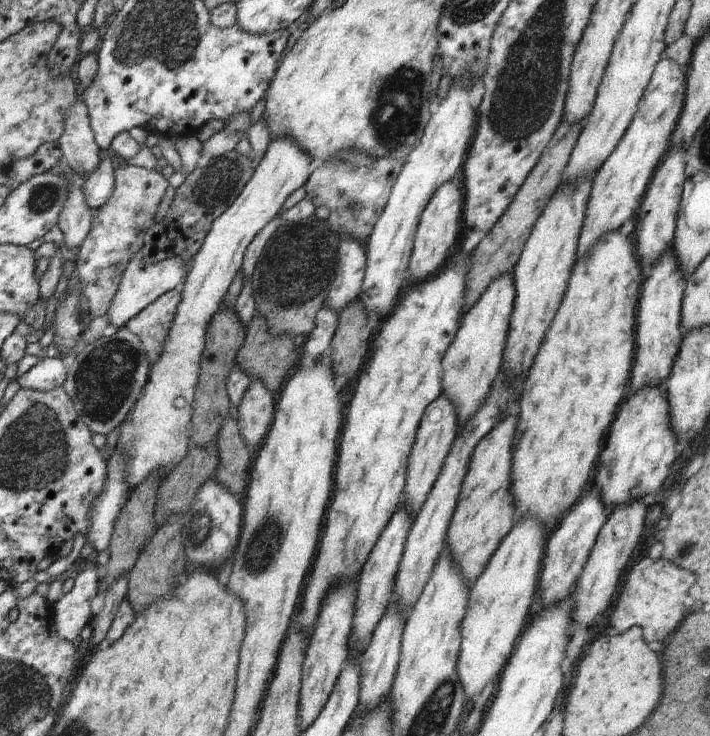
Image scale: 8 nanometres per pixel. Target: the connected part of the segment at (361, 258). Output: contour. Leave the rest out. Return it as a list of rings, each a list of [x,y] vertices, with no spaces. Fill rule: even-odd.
[[[345,237],[340,242],[337,252],[337,281],[331,285],[325,305],[336,314],[340,314],[361,293],[366,268],[366,251],[363,243],[355,238]]]

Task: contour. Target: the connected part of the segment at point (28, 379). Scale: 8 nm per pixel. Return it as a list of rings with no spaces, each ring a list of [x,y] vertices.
[[[60,357],[40,359],[27,373],[16,378],[22,388],[52,391],[62,388],[67,376],[67,363]]]

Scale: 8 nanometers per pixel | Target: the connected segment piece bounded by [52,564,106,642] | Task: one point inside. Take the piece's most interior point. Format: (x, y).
(71, 612)

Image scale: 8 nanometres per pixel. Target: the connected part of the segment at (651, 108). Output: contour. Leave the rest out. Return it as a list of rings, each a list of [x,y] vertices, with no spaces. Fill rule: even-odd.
[[[663,55],[654,68],[628,130],[594,176],[578,238],[576,262],[590,254],[590,248],[604,234],[620,230],[627,220],[635,216],[654,171],[670,151],[673,131],[684,106],[686,82],[686,71]]]

